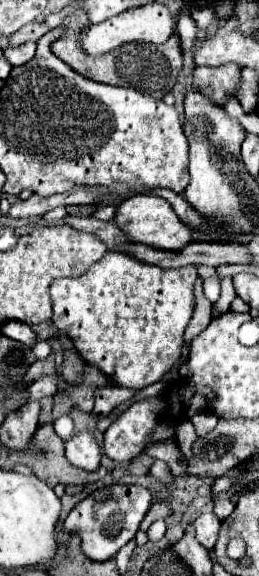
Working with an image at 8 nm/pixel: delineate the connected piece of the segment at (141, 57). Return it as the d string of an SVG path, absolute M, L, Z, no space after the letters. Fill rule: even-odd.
M72 22L64 36L58 38L52 44L52 52L66 62L74 72L78 72L80 76L94 80L94 82L102 82L102 84L110 84L110 86L124 86L124 88L134 88L142 94L150 94L150 96L166 96L168 92L172 92L172 86L176 84L176 78L180 74L182 68L182 50L180 50L180 36L174 28L170 40L162 46L156 44L124 44L118 50L112 50L110 54L102 56L102 58L90 58L88 54L82 54L82 50L78 50L78 34L80 34L80 26L76 22Z

